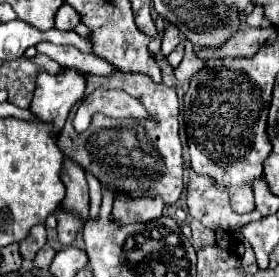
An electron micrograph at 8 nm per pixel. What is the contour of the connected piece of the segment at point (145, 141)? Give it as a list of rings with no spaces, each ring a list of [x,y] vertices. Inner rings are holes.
[[[87,73],[87,91],[95,89],[123,89],[127,91],[133,99],[137,99],[151,115],[155,115],[153,121],[137,121],[137,119],[109,119],[103,115],[93,115],[91,125],[87,131],[77,133],[73,129],[73,117],[77,113],[79,103],[73,105],[69,119],[63,127],[63,131],[57,137],[59,149],[69,155],[75,163],[79,163],[85,171],[91,171],[103,185],[107,185],[113,193],[119,193],[119,189],[157,189],[163,197],[165,203],[173,205],[181,191],[183,191],[183,159],[181,159],[181,139],[179,139],[179,103],[177,103],[177,93],[167,87],[167,85],[155,85],[147,75],[143,73],[113,73],[111,77],[97,77]]]

